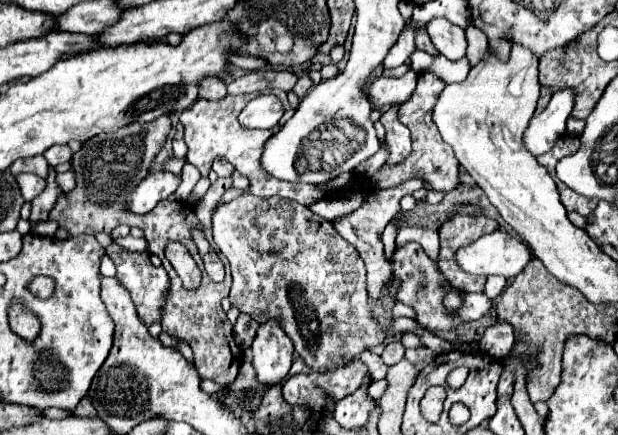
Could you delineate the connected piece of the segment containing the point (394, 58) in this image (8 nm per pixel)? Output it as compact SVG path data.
M412 24L404 26L396 46L388 52L388 58L384 58L384 68L396 68L396 66L404 64L412 56L412 52L416 50L416 46L414 46L414 32L416 30L418 28L412 26Z

